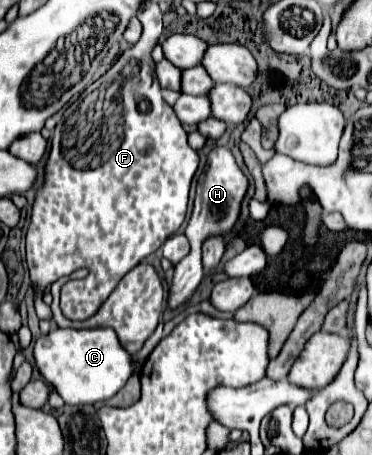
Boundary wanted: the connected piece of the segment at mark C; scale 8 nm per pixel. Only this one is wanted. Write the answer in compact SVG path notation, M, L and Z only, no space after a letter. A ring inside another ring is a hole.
M53 328L47 336L39 336L33 348L33 366L39 370L43 380L63 398L65 404L95 404L99 400L109 400L115 396L133 374L131 356L119 344L117 334L111 328Z

